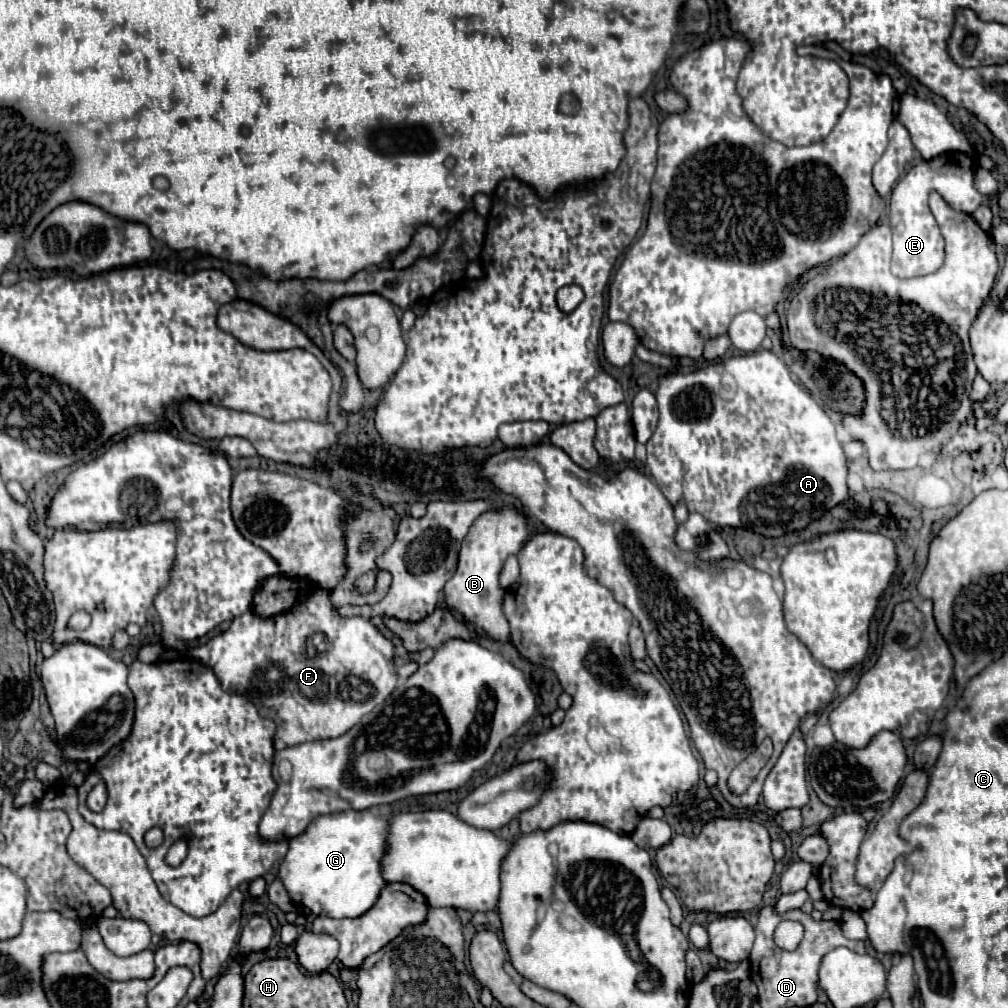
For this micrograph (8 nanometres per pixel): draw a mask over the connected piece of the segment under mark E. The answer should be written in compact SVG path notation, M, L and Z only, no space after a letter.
M970 156L960 158L950 158L950 160L922 160L920 164L912 166L894 186L892 190L892 200L890 200L890 228L892 228L892 238L894 238L894 252L892 252L892 272L898 278L914 278L914 276L926 276L936 272L942 262L944 262L944 242L938 232L938 224L928 208L928 196L930 192L938 192L952 208L960 212L974 212L980 204L988 202L990 196L982 194L974 186L974 176L976 176L976 162Z

